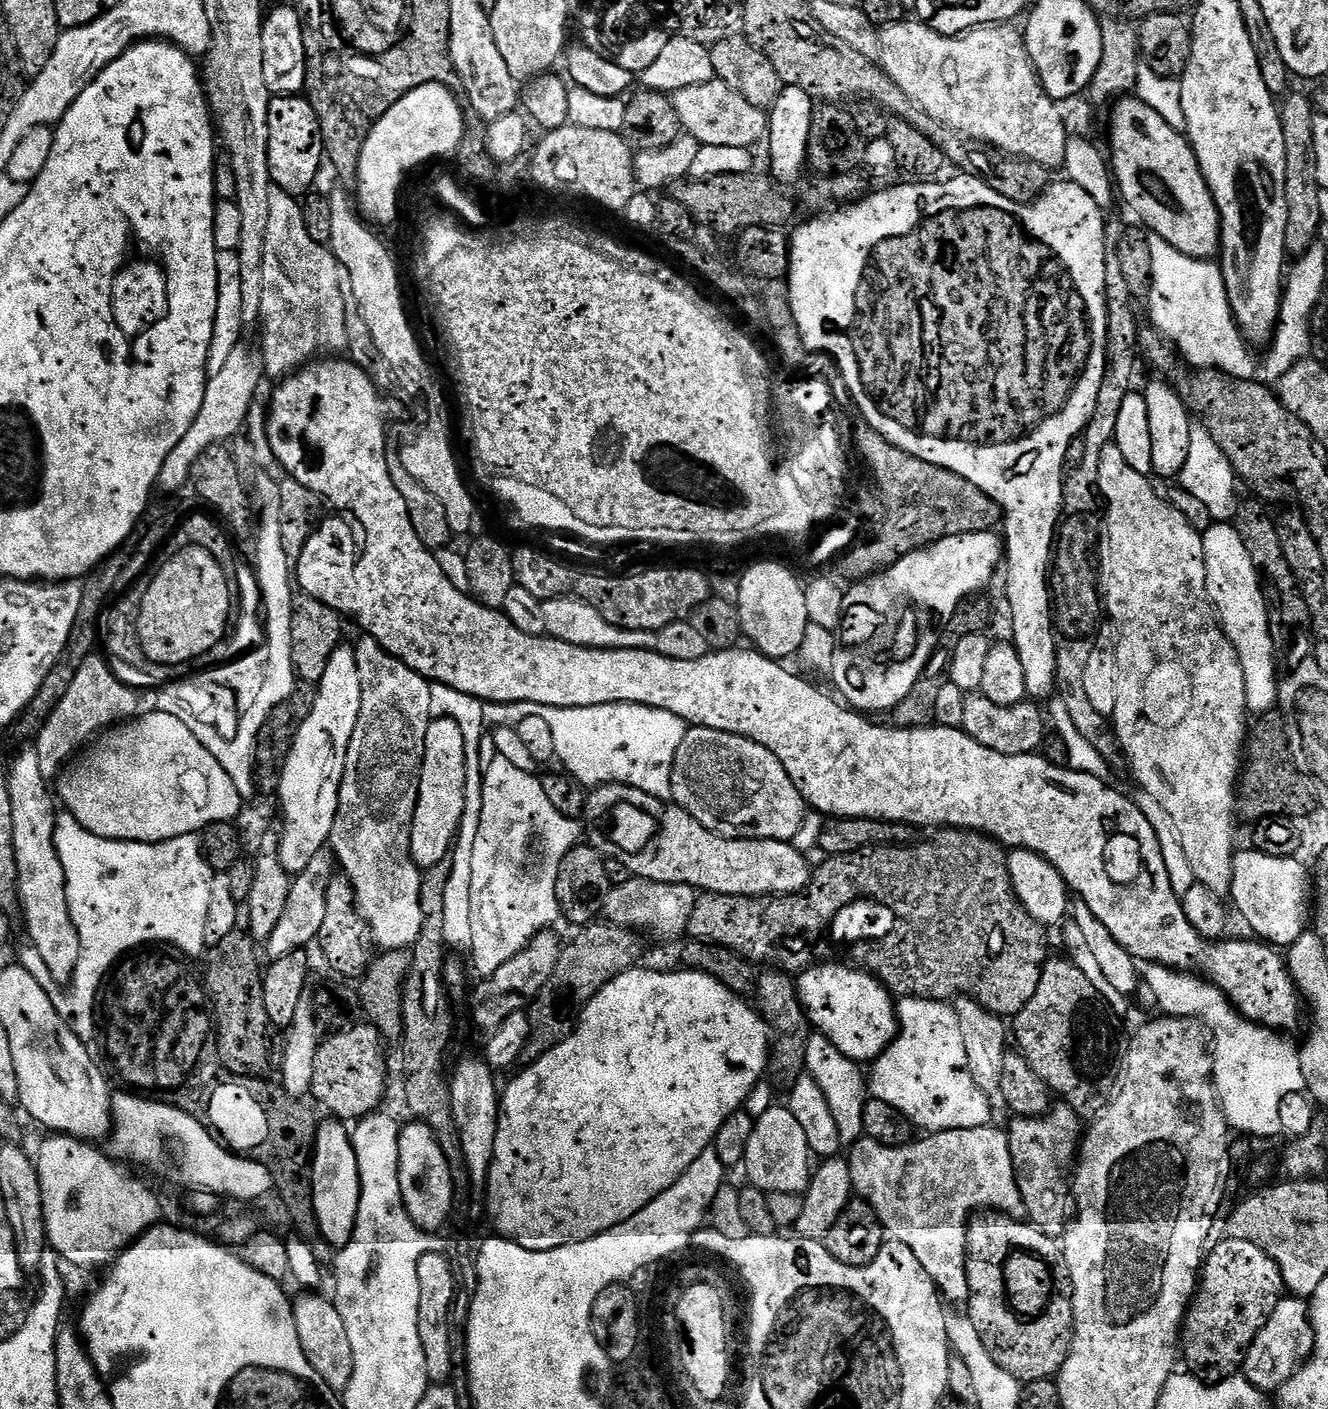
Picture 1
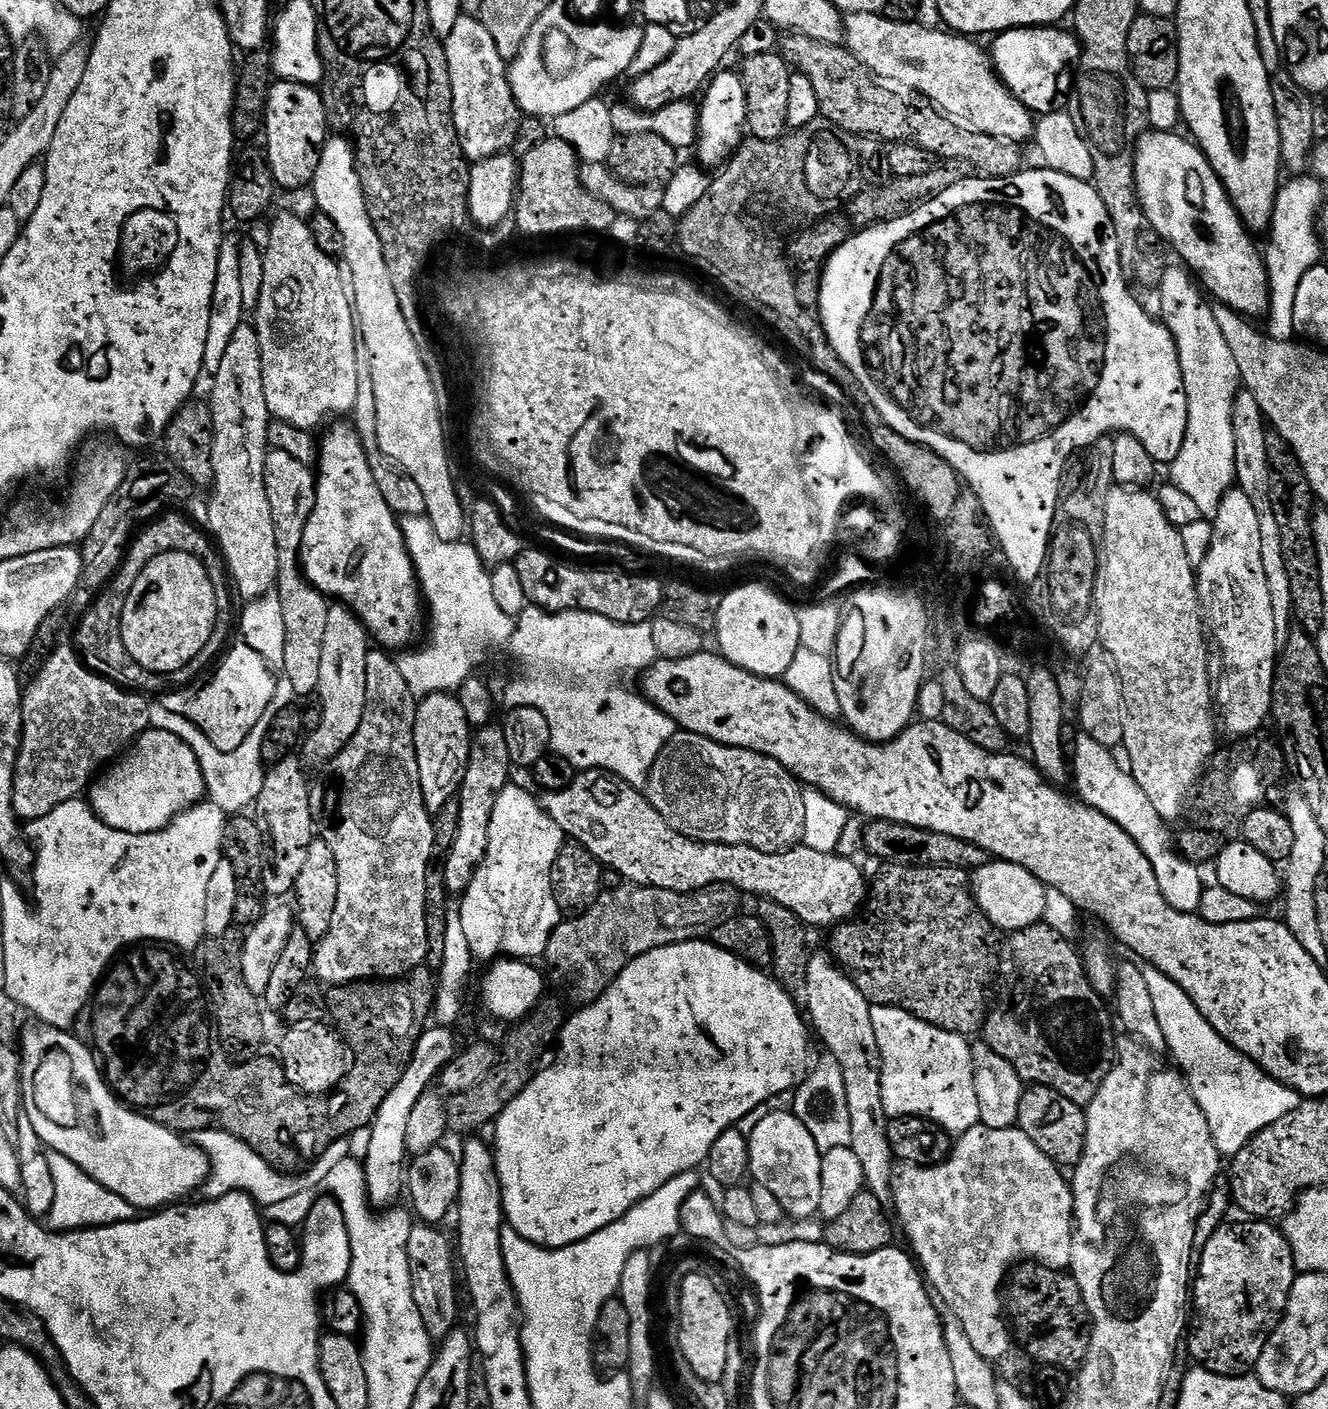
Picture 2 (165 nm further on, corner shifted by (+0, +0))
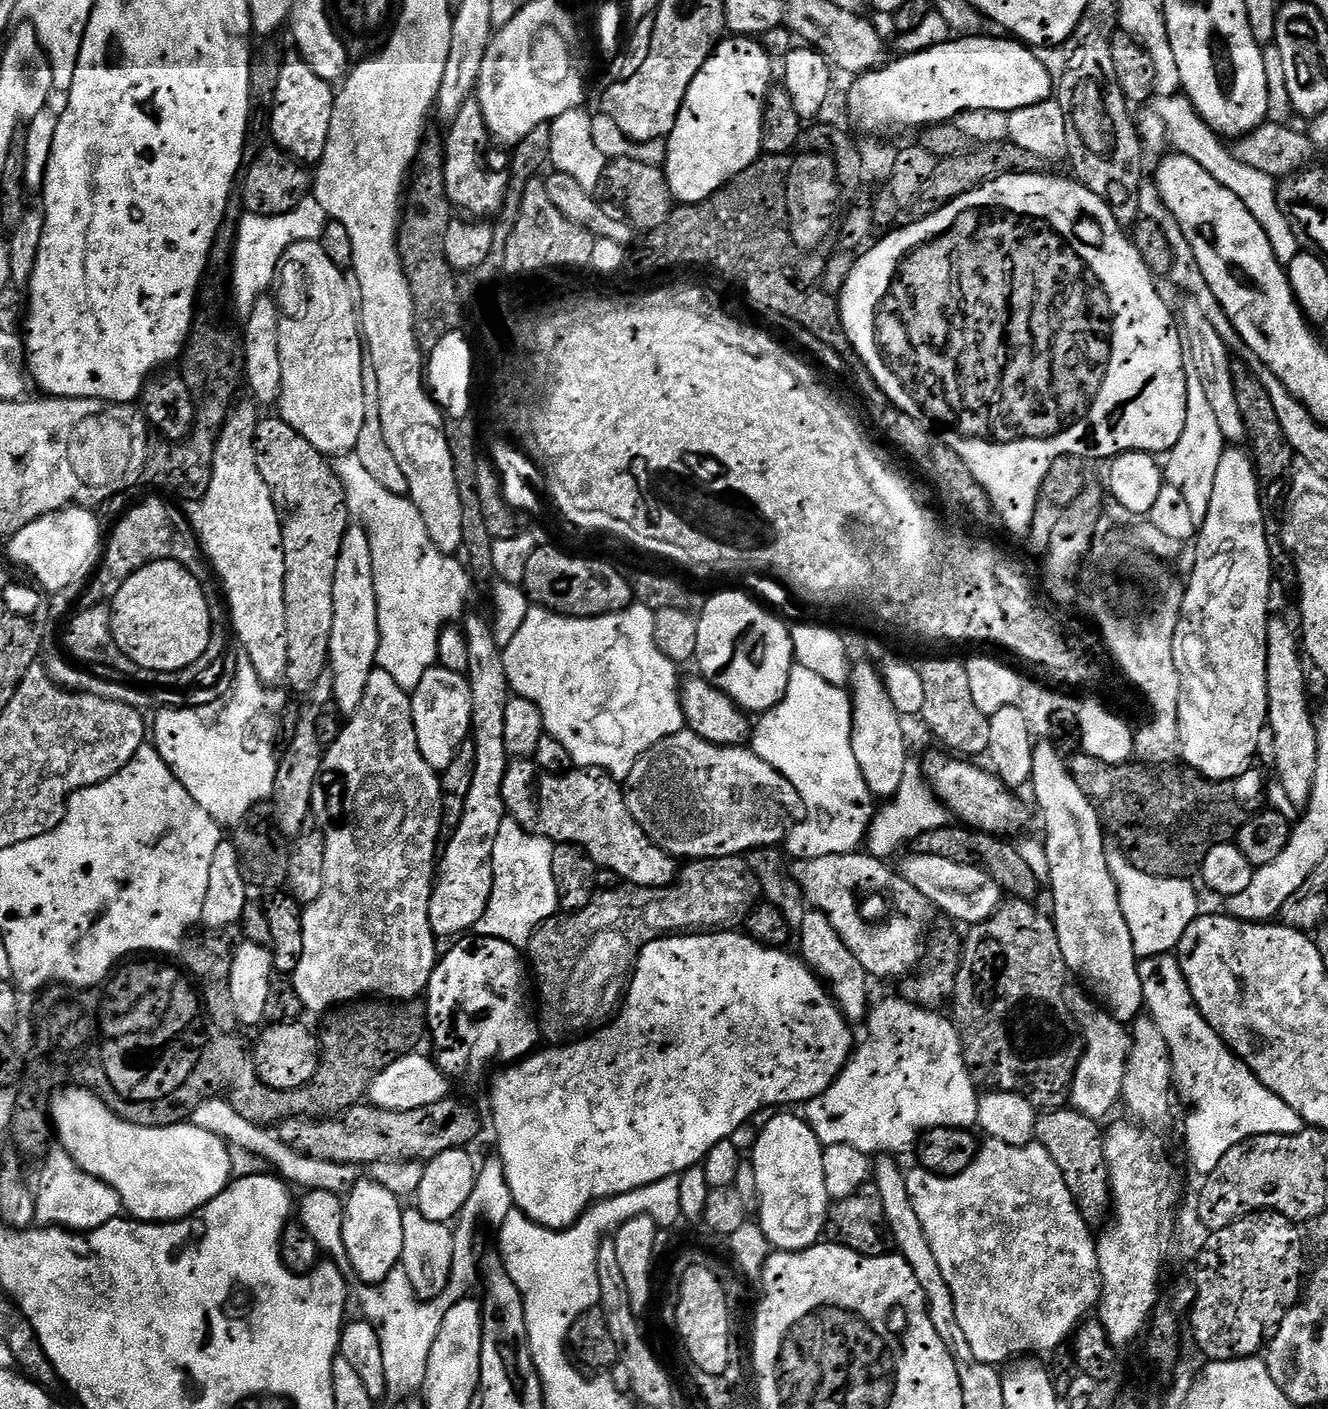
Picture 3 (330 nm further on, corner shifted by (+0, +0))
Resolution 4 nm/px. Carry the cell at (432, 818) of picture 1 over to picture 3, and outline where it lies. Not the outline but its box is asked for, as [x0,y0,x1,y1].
[410,666,472,774]

